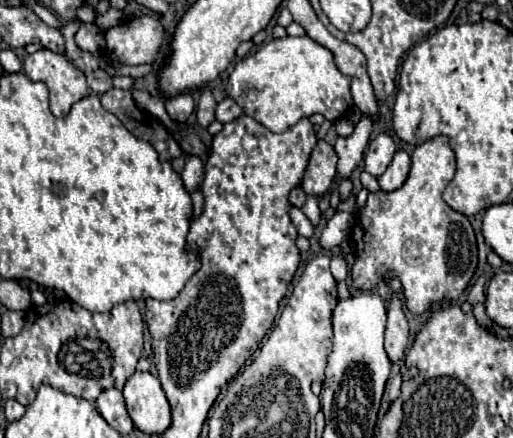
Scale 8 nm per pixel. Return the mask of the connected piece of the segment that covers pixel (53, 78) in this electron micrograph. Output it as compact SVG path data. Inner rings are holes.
M40 50L24 60L24 72L32 82L44 82L50 90L50 110L62 118L70 112L72 104L88 96L84 74L72 66L62 54Z

